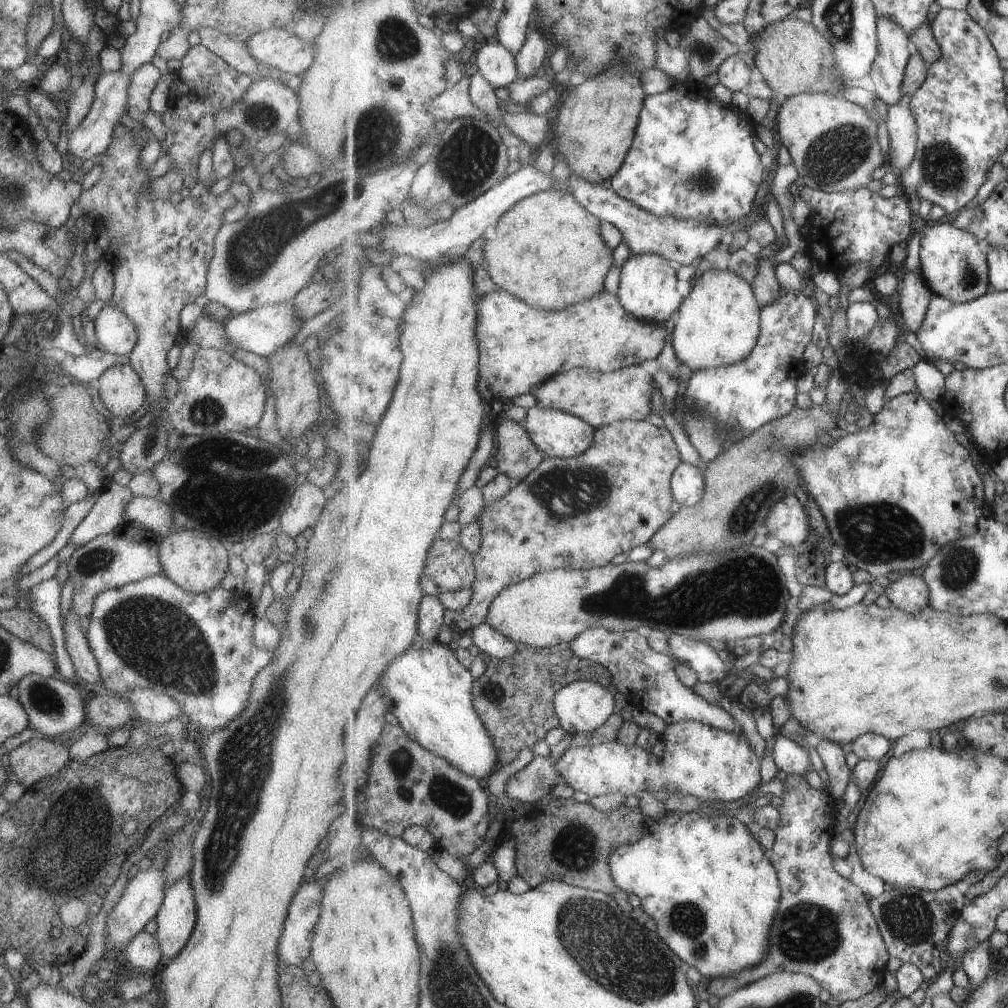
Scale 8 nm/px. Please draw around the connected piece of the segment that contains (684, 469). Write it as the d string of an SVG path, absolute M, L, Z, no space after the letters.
M684 462L673 477L673 492L682 507L694 507L702 503L707 494L705 471Z

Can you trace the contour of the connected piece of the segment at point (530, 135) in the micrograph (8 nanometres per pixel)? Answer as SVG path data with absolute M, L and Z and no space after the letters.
M533 113L505 115L505 125L509 131L521 137L526 143L534 148L542 148L544 142L548 141L548 136L552 132L550 120L546 115L534 115Z

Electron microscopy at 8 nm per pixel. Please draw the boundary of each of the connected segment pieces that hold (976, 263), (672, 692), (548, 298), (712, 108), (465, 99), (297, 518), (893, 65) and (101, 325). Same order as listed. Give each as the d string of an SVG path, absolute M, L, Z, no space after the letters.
M951 219L931 222L924 232L921 268L936 294L956 303L974 301L993 289L986 244L969 229L962 229Z
M594 628L578 636L571 646L579 658L606 666L613 675L613 684L631 700L634 707L654 713L664 719L668 726L696 720L726 731L743 733L738 728L736 718L727 709L710 704L680 679L677 670L679 663L669 655L654 650L646 631L613 632L606 628Z
M546 190L542 193L534 194L519 204L516 204L510 212L508 212L499 223L497 228L498 236L494 241L487 242L484 252L488 261L488 272L492 280L501 290L509 291L516 294L519 298L525 299L531 306L540 307L547 310L563 310L571 305L582 303L582 300L588 300L596 294L602 293L606 289L606 276L610 274L612 266L615 263L615 248L610 247L603 236L603 221L591 214L582 204L574 197L574 194L564 192L562 190Z
M678 82L671 90L647 98L633 149L625 166L613 177L612 189L660 217L721 226L744 221L757 207L756 198L762 183L770 183L770 174L756 148L755 136L753 116L747 111L722 102L704 83Z
M465 74L465 77L457 84L452 85L451 88L444 92L441 96L434 98L429 103L429 112L436 119L447 119L451 122L463 117L482 117L488 121L492 121L491 117L486 117L475 105L471 96L471 85L473 78Z
M308 480L302 486L297 486L281 519L282 532L294 539L309 526L315 526L326 507L329 492Z
M890 18L879 20L880 53L873 72L876 92L889 106L900 104L907 69L914 54L912 38L900 24Z
M112 304L104 307L94 321L98 348L106 353L126 356L137 346L134 324Z

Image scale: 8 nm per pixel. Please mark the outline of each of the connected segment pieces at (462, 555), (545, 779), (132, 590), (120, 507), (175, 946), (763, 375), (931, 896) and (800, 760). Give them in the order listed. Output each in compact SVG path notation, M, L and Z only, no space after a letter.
M439 536L425 569L425 594L440 597L447 591L473 588L478 579L475 556L460 541L448 541Z
M570 733L553 748L550 759L537 756L537 758L522 770L510 778L505 795L513 800L534 803L550 793L557 784L560 784L562 774L557 768L558 762L564 754L573 746L573 738Z
M164 574L151 575L139 582L132 582L118 589L107 589L97 598L94 598L94 609L88 621L88 627L85 636L88 640L91 652L97 659L99 670L102 678L102 690L105 692L113 692L114 694L124 694L126 691L133 690L135 687L140 689L153 689L162 692L181 707L182 714L186 716L192 723L203 727L207 732L216 731L228 726L248 707L254 676L262 671L275 656L274 651L266 651L260 649L253 644L253 629L255 624L254 603L252 599L244 591L224 590L220 585L209 592L201 594L193 594L183 590L177 586L170 578Z
M108 480L104 492L100 494L88 516L72 532L72 537L68 542L73 546L80 547L98 536L126 527L125 504L133 497L127 487Z
M190 875L181 877L165 890L162 907L155 917L158 922L156 936L163 954L166 954L168 958L174 958L186 947L188 940L192 937L198 916L195 891L191 884Z
M784 290L783 293L785 296L778 303L762 309L761 340L748 360L743 364L726 369L699 371L691 378L685 395L693 403L691 406L693 412L706 421L715 423L736 446L771 421L791 414L797 406L798 382L807 370L803 355L814 340L814 326L818 323L819 310L816 309L816 304L804 294L792 294Z
M963 884L951 885L940 891L924 891L915 887L893 888L872 900L874 913L892 956L904 960L904 963L916 964L932 980L946 968L952 930L969 902Z
M781 734L777 737L773 756L779 770L789 775L805 776L808 770L813 770L809 750L800 746L796 740L790 740Z

